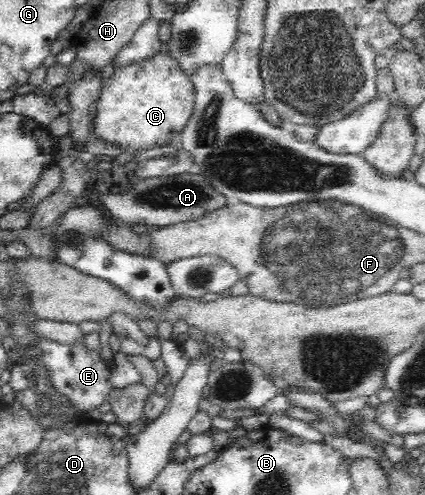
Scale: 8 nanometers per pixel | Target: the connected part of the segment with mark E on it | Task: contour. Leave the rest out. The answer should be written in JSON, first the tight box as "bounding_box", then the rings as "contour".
{"bounding_box":[40,338,114,413],"contour":[[[42,338],[40,347],[44,351],[43,365],[46,365],[46,369],[50,371],[55,389],[67,399],[69,405],[73,405],[75,409],[79,409],[83,413],[99,410],[101,405],[108,402],[110,394],[114,391],[114,387],[111,386],[114,365],[113,362],[109,362],[103,357],[101,351],[99,353],[93,351],[91,347],[85,345],[83,339],[67,345],[67,343],[57,343],[57,341]]]}

